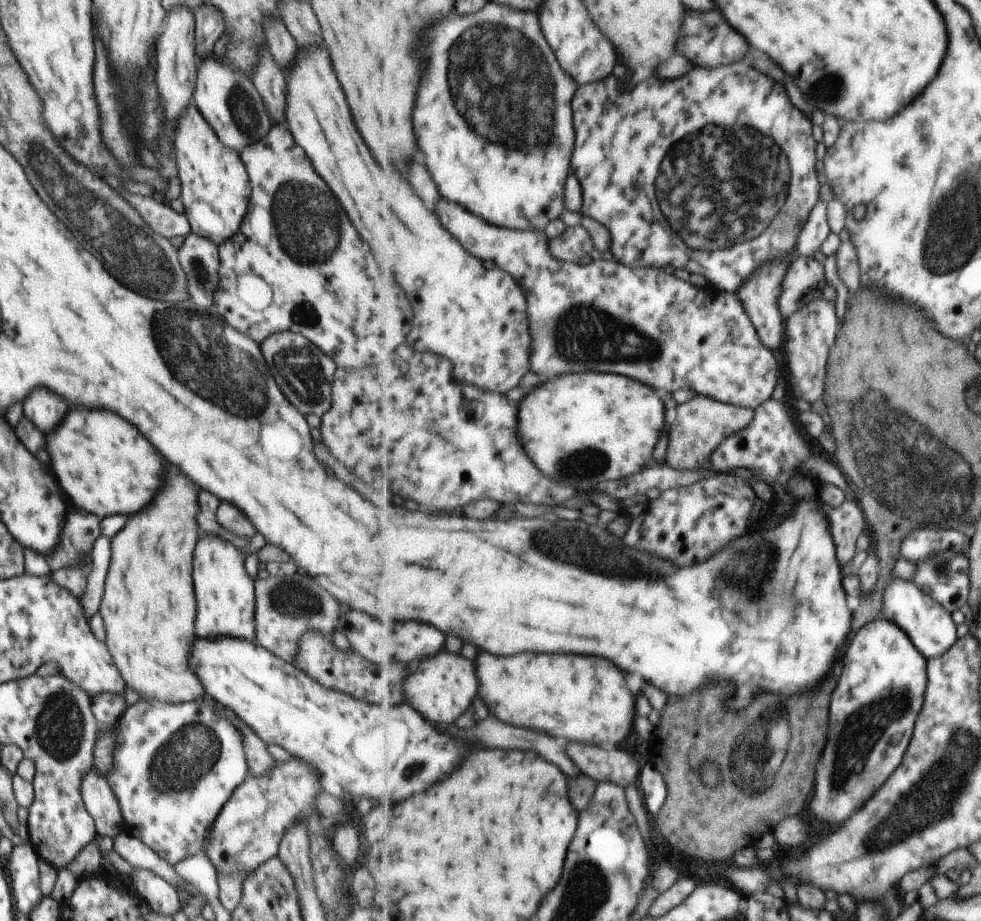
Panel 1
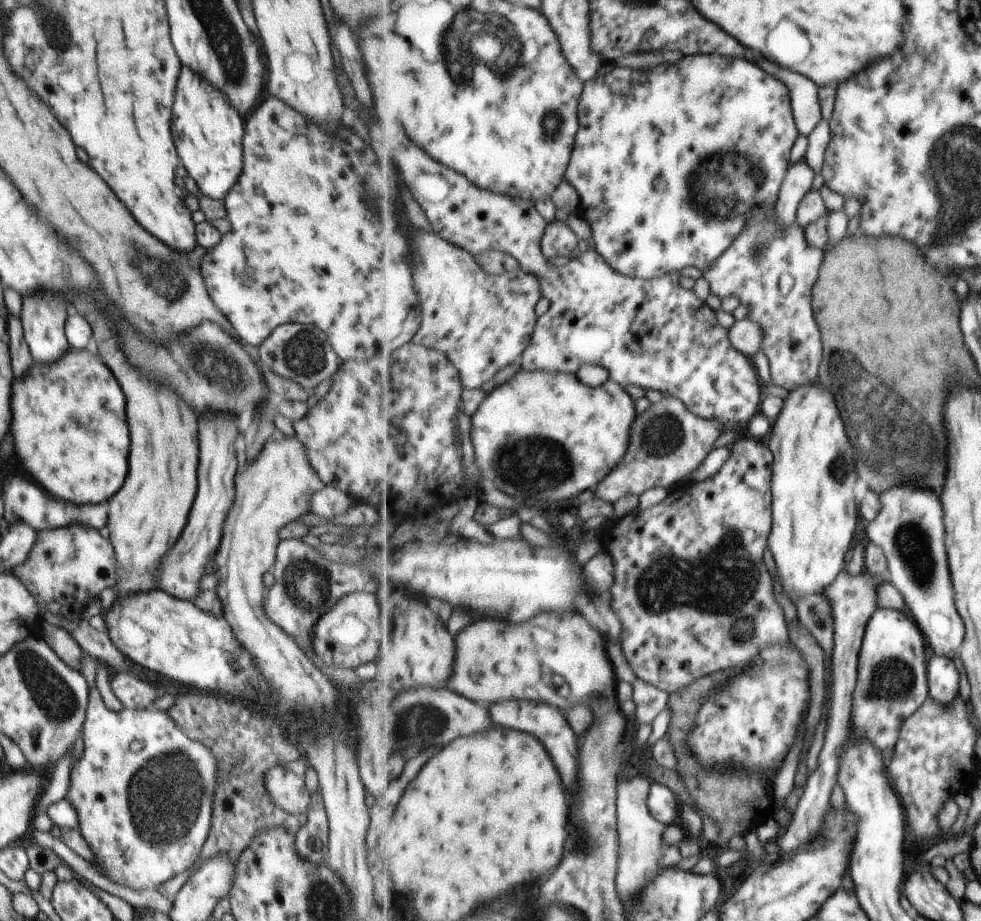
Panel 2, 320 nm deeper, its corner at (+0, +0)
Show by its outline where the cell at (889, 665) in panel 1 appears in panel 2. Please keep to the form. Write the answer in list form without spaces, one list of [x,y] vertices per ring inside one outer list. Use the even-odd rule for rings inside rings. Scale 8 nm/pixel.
[[[878,609],[867,624],[866,632],[859,664],[859,684],[853,696],[851,727],[855,736],[875,744],[875,748],[881,750],[881,756],[885,756],[885,766],[889,766],[904,724],[916,715],[919,708],[930,698],[927,644],[915,622],[907,614],[903,614],[903,611],[896,609]]]

